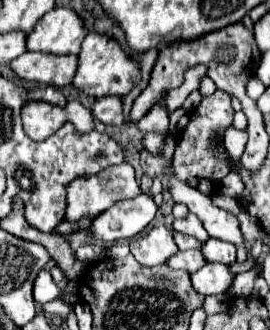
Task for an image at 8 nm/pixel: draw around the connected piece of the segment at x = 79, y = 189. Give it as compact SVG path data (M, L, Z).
M122 162L118 166L110 166L110 168L102 170L96 176L72 180L68 184L68 210L66 210L66 220L68 222L78 222L84 214L90 214L90 218L96 218L102 210L106 210L114 202L126 200L126 198L136 198L138 194L142 194L142 190L140 190L140 186L136 182L134 168L128 162Z

